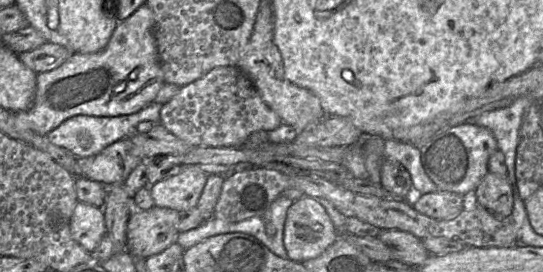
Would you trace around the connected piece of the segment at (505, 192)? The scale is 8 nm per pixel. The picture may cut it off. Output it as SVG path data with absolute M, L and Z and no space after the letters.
M487 172L474 190L473 197L498 218L510 217L512 213L513 190L506 175Z

